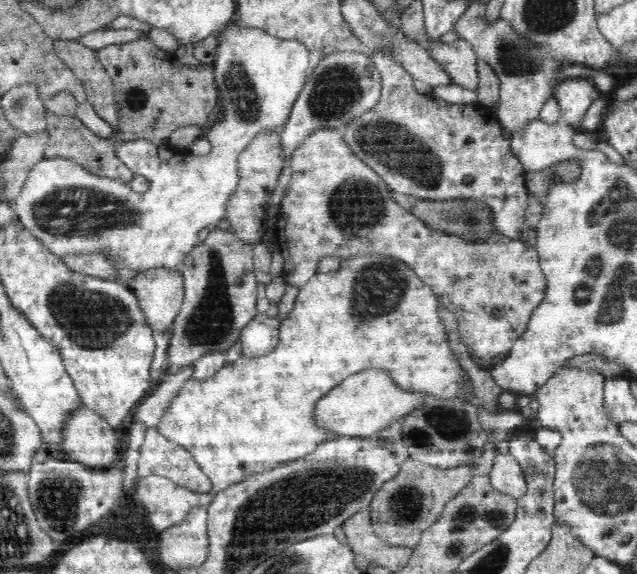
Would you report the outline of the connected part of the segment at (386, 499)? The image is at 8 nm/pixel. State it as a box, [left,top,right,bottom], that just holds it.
[370,458,476,548]

